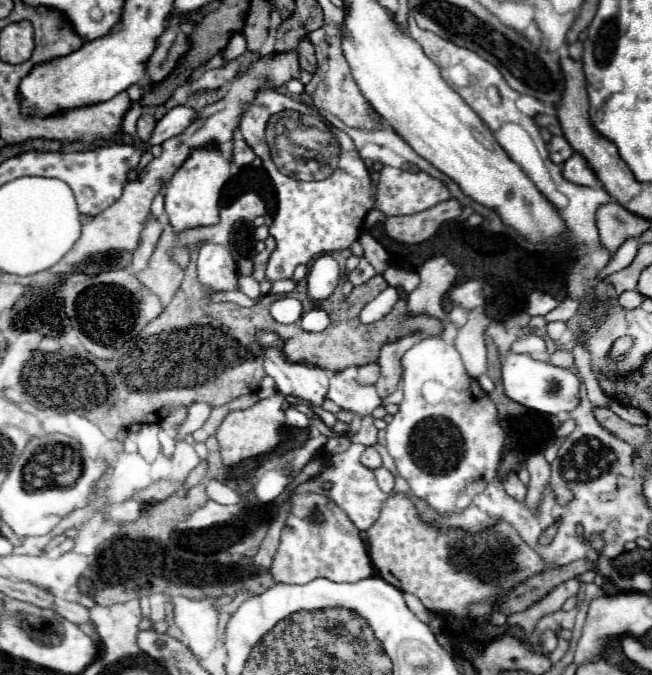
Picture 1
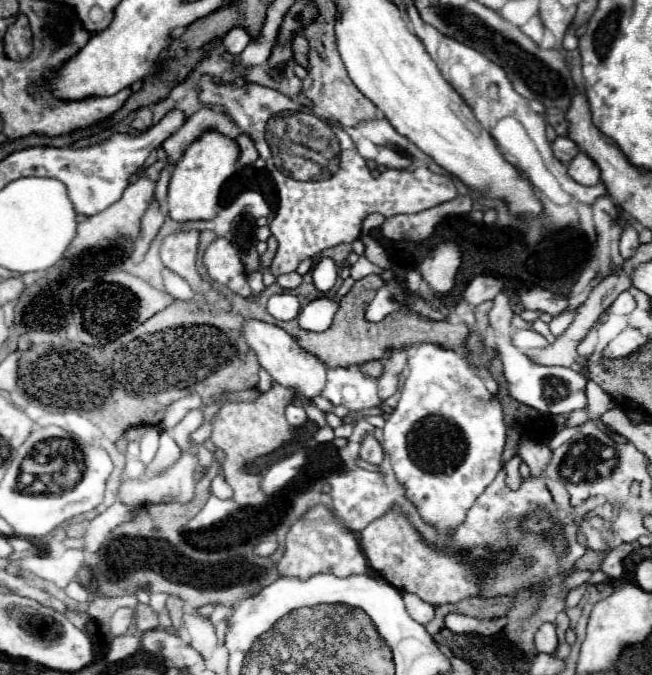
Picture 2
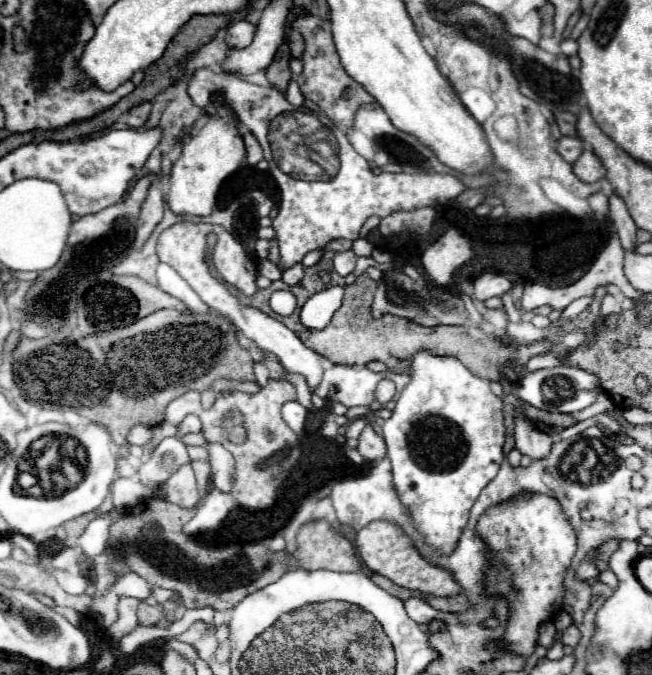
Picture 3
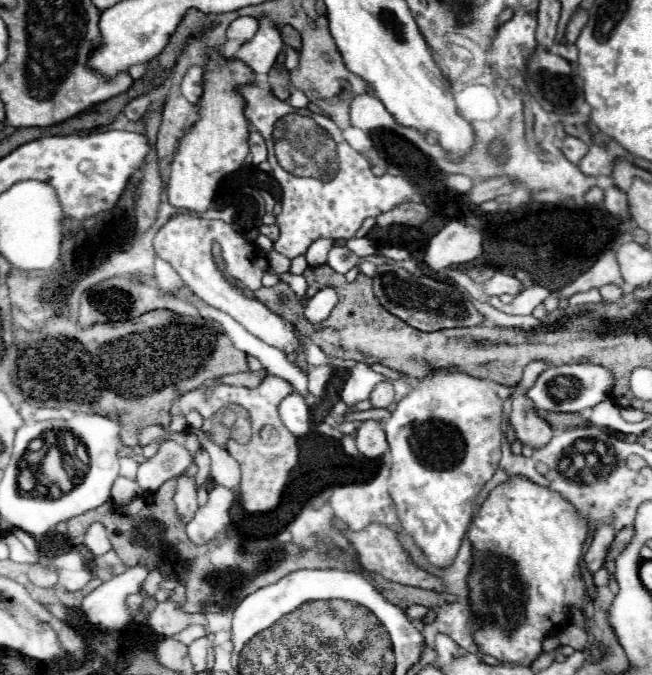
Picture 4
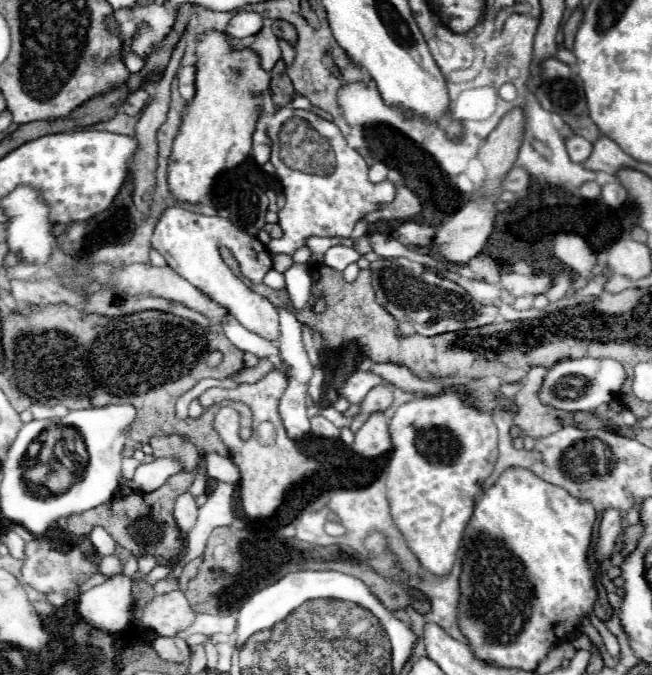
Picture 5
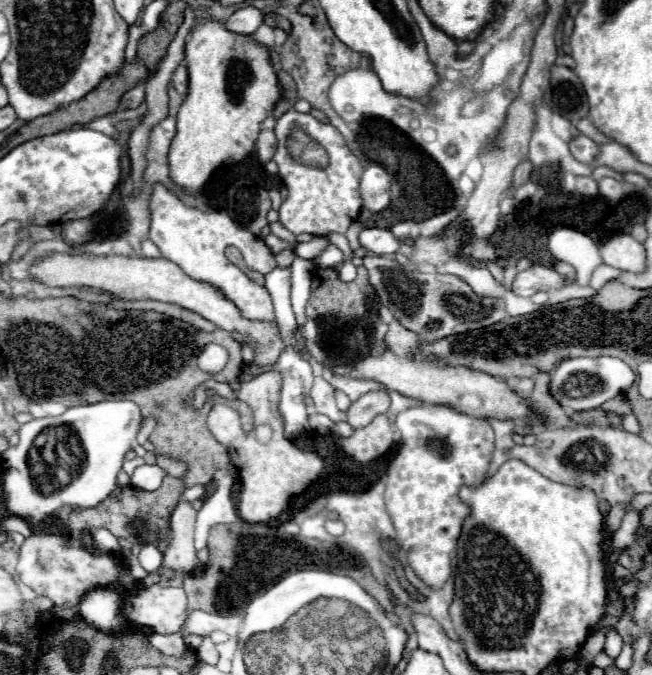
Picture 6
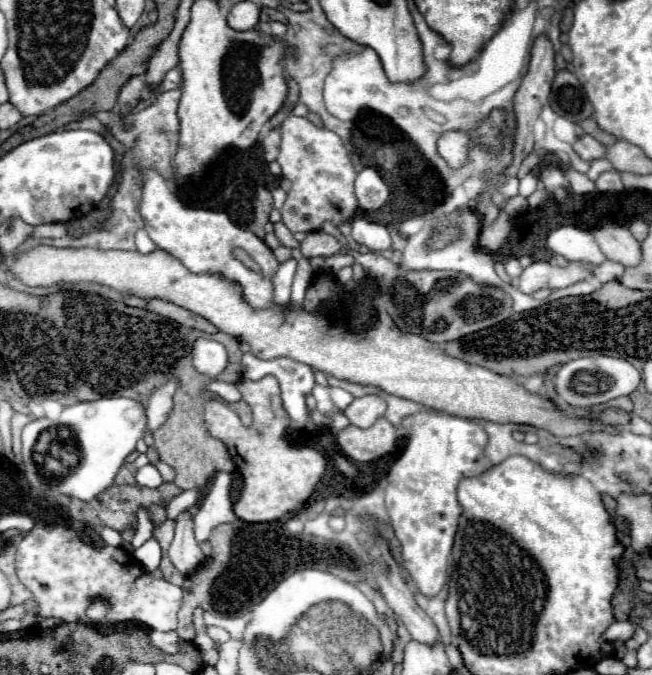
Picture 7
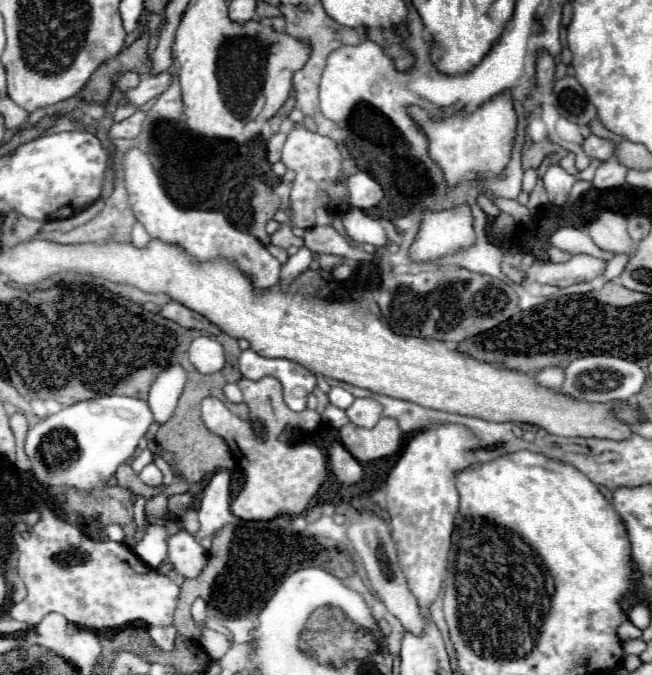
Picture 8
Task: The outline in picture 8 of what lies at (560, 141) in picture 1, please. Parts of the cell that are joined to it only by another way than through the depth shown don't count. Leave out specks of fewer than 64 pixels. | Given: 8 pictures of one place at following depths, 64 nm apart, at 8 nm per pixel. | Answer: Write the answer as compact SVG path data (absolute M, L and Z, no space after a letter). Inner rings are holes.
M588 136L584 142L582 142L582 148L586 152L588 158L600 158L600 160L608 160L612 158L616 146L608 140L602 140L598 136Z

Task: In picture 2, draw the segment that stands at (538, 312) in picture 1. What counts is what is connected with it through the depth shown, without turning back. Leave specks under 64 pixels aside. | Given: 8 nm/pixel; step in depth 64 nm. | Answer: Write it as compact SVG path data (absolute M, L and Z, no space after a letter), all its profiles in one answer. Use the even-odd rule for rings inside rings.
M530 288L530 290L520 294L520 300L522 300L522 306L526 310L540 310L540 312L548 312L552 316L560 314L568 304L566 298L552 294L544 288Z

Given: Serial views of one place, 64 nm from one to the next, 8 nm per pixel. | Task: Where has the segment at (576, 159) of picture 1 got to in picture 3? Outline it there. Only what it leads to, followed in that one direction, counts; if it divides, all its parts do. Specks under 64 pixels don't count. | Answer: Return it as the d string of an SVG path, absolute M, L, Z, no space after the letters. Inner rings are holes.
M584 150L580 158L572 164L572 168L574 168L574 174L584 182L596 182L604 176L604 168L592 150Z

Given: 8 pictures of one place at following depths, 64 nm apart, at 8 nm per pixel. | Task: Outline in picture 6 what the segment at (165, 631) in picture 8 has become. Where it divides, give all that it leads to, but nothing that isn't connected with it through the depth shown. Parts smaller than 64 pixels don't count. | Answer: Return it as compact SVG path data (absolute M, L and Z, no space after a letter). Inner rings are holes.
M154 634L152 636L152 646L158 648L162 654L166 656L184 656L188 646L184 644L180 634L170 634L170 636L162 636L162 634Z

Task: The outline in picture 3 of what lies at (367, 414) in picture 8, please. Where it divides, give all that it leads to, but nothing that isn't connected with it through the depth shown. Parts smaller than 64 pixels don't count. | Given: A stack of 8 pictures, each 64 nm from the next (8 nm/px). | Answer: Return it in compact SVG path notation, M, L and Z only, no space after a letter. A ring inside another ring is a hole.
M388 378L382 380L382 382L378 384L378 388L376 388L376 400L378 400L380 404L386 404L388 400L392 400L394 394L396 394L396 386L394 386L394 382L388 380Z

